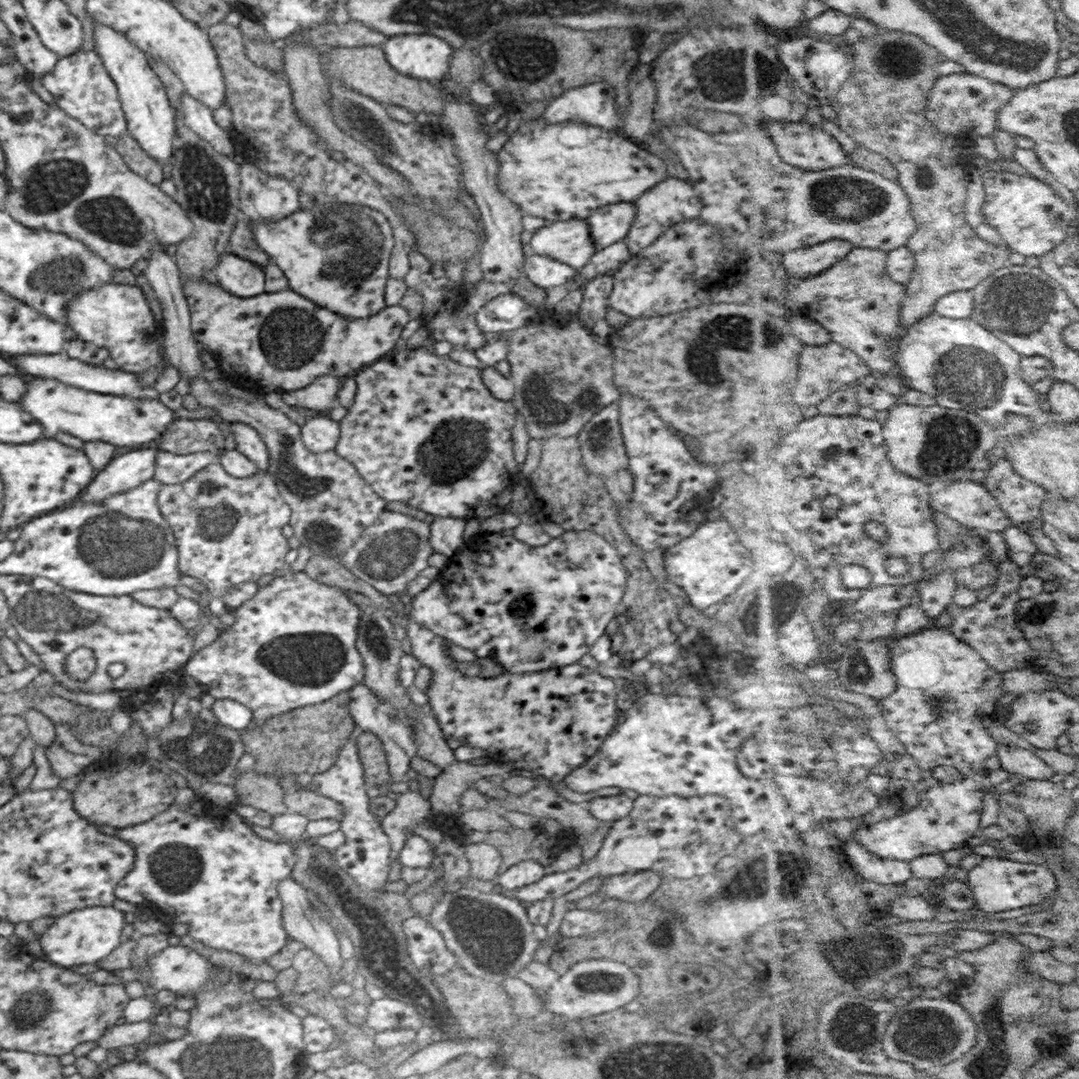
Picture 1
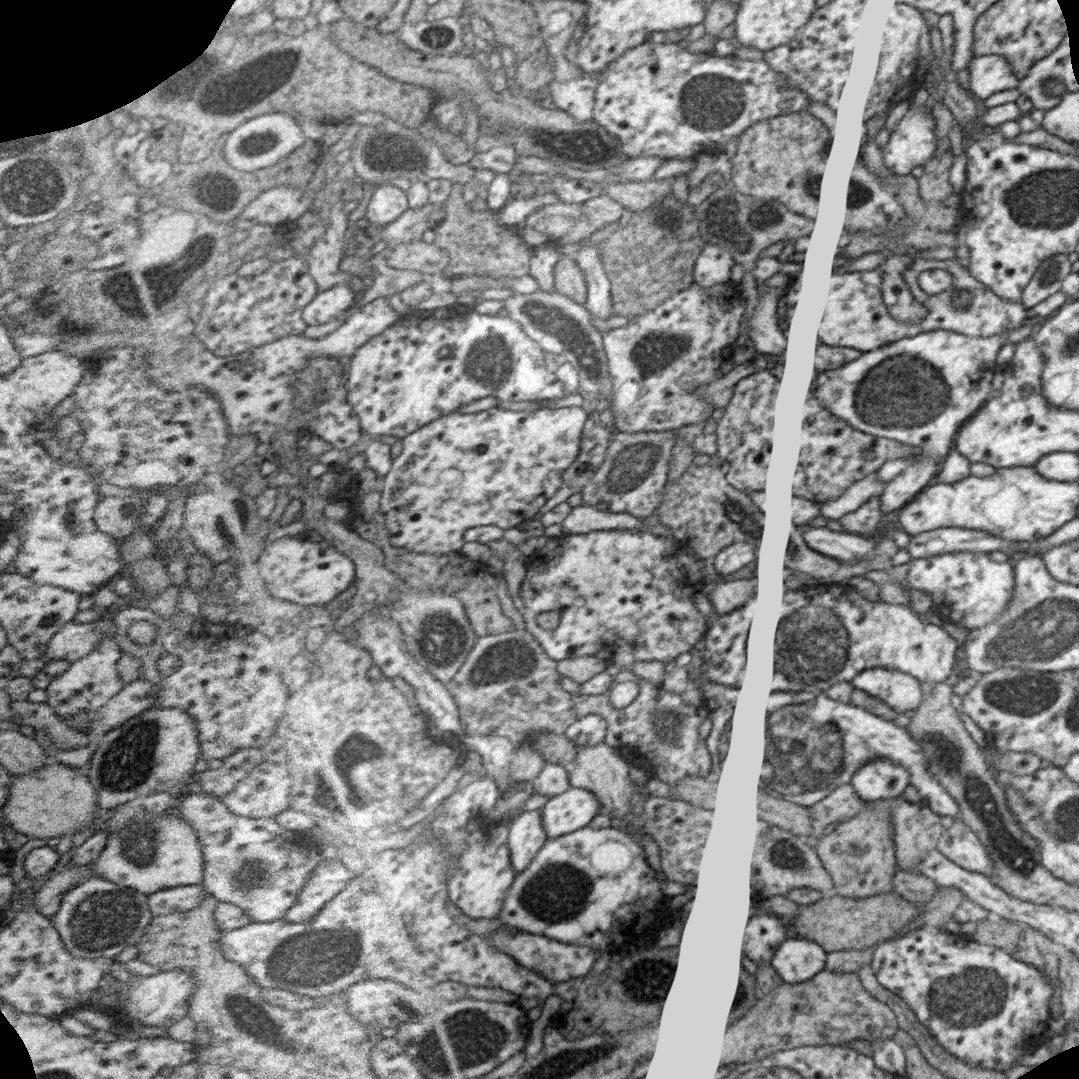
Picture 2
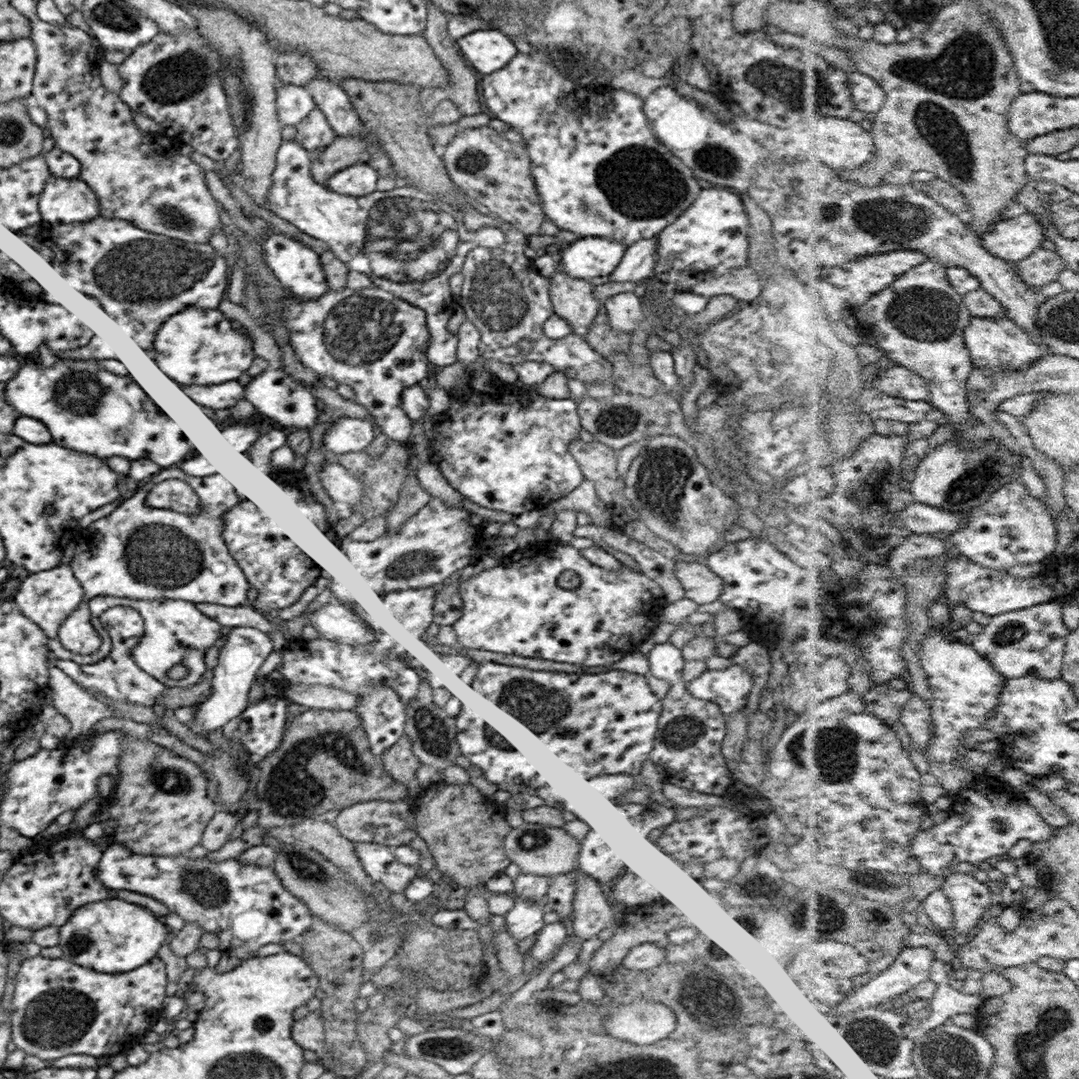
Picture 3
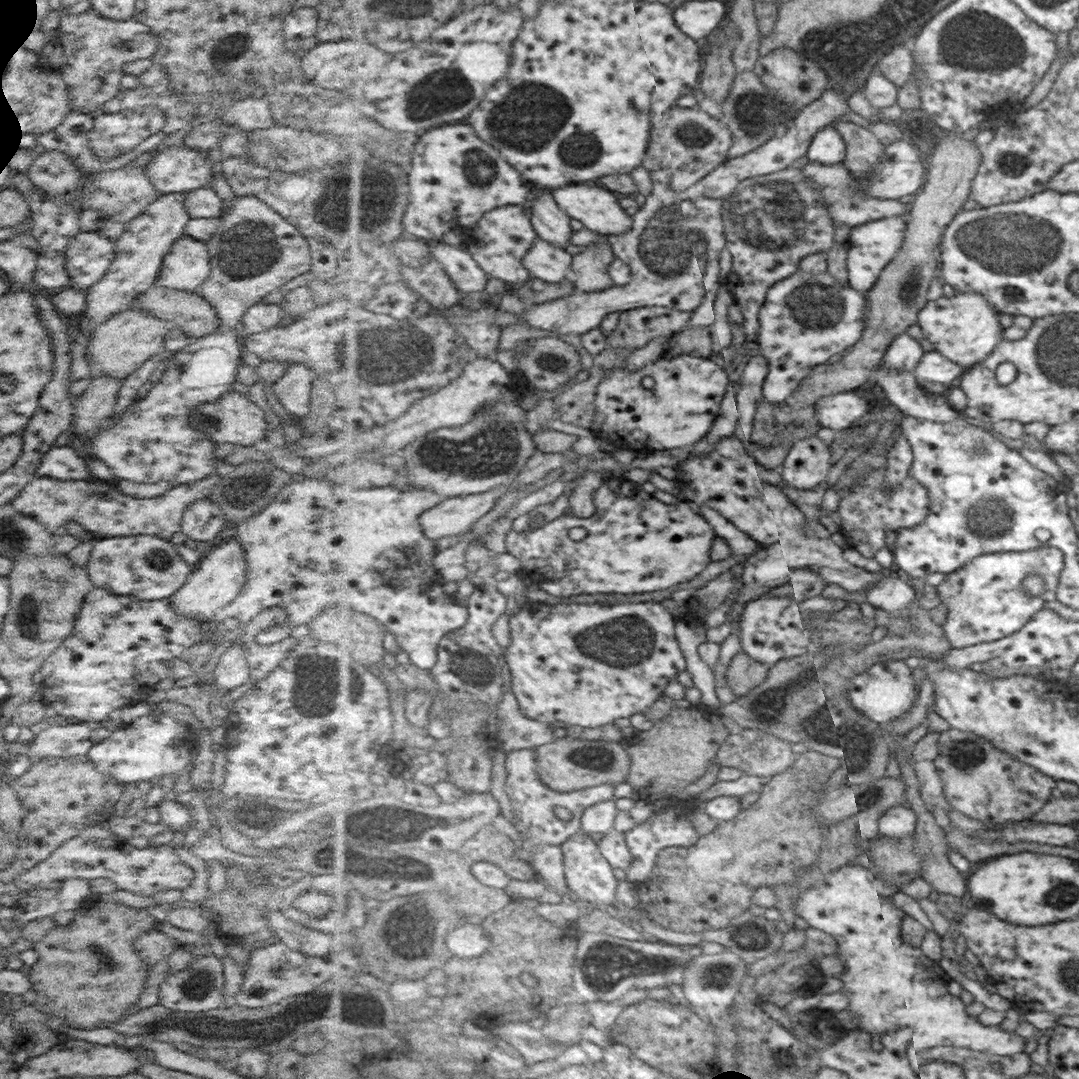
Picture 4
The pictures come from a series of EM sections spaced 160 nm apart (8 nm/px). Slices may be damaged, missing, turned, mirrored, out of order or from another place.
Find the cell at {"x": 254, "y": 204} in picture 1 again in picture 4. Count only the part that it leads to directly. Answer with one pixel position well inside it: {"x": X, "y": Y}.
{"x": 826, "y": 148}

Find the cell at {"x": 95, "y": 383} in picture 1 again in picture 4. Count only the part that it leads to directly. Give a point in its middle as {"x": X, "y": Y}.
{"x": 934, "y": 368}

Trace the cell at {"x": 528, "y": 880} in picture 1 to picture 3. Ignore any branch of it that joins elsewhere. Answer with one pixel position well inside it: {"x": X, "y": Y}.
{"x": 526, "y": 919}

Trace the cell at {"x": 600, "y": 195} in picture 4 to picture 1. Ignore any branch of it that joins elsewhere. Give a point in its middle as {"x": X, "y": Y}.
{"x": 570, "y": 241}

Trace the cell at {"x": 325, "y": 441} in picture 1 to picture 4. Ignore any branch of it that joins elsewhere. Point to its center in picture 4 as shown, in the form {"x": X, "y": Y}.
{"x": 837, "y": 412}

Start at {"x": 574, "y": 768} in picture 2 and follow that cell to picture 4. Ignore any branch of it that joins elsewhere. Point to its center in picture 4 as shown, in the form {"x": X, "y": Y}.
{"x": 590, "y": 267}

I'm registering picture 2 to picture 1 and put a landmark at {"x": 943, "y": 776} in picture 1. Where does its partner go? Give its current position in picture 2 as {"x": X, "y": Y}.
{"x": 18, "y": 453}

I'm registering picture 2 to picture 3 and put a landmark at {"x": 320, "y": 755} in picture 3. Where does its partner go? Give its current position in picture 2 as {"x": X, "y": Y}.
{"x": 653, "y": 261}

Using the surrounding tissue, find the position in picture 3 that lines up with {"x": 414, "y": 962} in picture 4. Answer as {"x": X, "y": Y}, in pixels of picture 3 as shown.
{"x": 717, "y": 1047}

